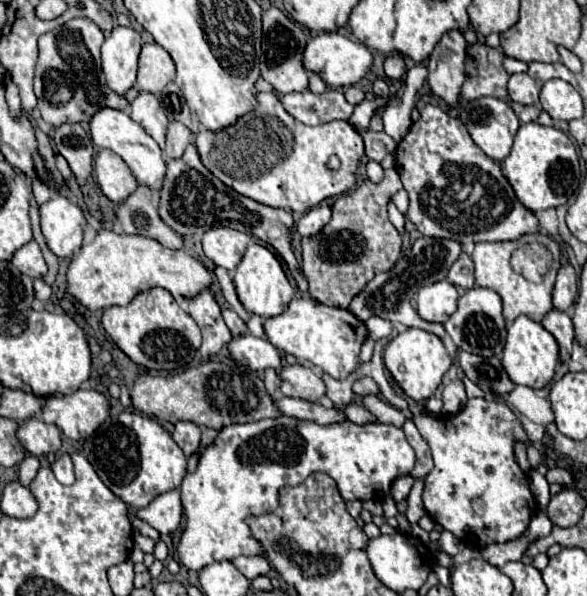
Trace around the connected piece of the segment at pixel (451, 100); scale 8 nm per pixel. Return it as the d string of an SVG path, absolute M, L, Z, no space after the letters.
M459 30L447 32L429 56L429 76L433 96L443 100L447 106L457 106L461 86L465 82L465 54L467 42Z

